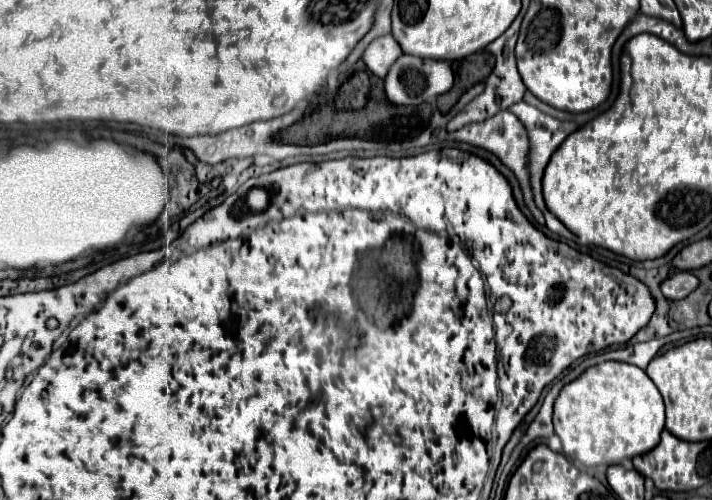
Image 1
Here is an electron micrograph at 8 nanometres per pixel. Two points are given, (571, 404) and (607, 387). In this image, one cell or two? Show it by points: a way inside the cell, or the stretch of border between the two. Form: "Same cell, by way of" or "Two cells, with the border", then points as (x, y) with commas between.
Same cell, by way of (595, 411)

